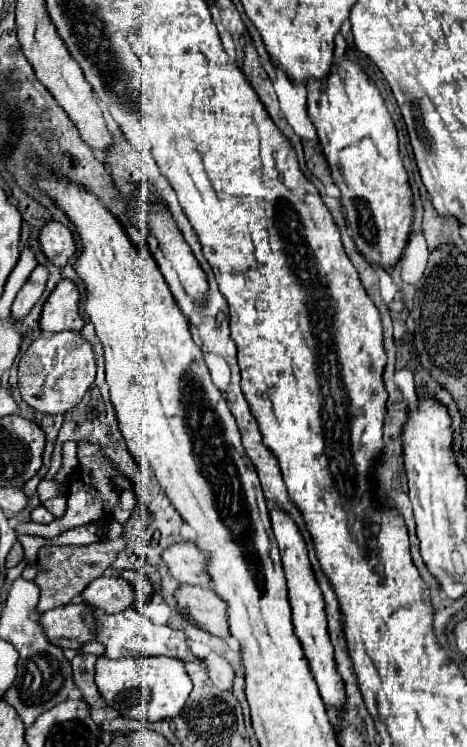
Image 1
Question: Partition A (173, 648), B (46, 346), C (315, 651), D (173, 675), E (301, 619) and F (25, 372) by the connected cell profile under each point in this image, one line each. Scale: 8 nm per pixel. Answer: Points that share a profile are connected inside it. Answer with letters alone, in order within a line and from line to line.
A
B F
C E
D

